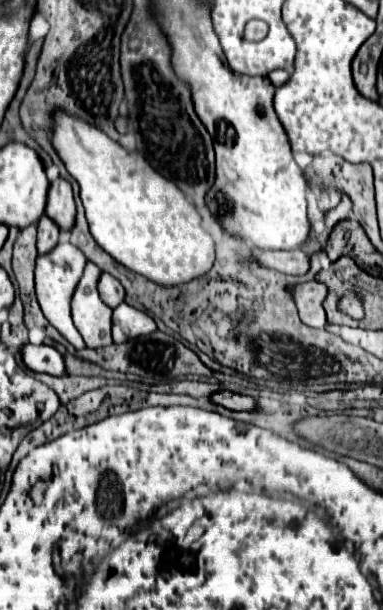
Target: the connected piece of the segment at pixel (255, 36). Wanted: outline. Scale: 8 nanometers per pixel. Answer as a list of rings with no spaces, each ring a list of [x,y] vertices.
[[[251,20],[245,30],[247,40],[263,40],[267,36],[267,24],[261,20]]]

